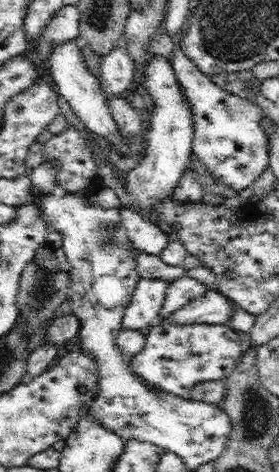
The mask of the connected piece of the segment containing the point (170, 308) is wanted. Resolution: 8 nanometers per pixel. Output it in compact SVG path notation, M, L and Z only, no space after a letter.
M180 277L179 280L172 281L166 291L162 309L160 309L159 317L161 322L170 319L176 313L176 310L184 304L201 297L207 289L206 285L198 283L194 277Z

